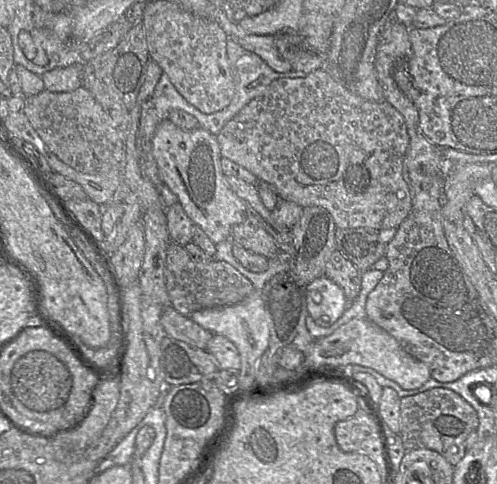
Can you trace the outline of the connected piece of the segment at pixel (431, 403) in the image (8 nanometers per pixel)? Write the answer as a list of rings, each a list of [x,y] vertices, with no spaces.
[[[432,388],[417,395],[400,398],[400,437],[406,451],[429,449],[455,466],[466,453],[467,436],[476,431],[479,418],[474,408],[456,392]]]

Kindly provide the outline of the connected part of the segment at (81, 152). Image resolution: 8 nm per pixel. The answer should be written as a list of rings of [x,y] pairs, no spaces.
[[[83,85],[72,92],[49,92],[24,97],[22,112],[37,134],[62,162],[78,172],[104,174],[125,167],[126,144],[109,115]]]

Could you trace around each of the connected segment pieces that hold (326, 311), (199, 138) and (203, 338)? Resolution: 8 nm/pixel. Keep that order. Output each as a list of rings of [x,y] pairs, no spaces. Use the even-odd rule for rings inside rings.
[[[322,276],[307,284],[306,303],[308,313],[316,324],[330,327],[342,316],[349,302],[338,284]]]
[[[167,118],[155,131],[152,148],[164,184],[178,197],[187,216],[215,244],[229,238],[233,226],[244,222],[249,214],[253,214],[247,203],[230,188],[225,178],[216,135],[202,127],[183,130]]]
[[[172,305],[164,308],[160,323],[171,338],[199,349],[206,350],[209,341],[214,335],[189,317],[180,314]]]

